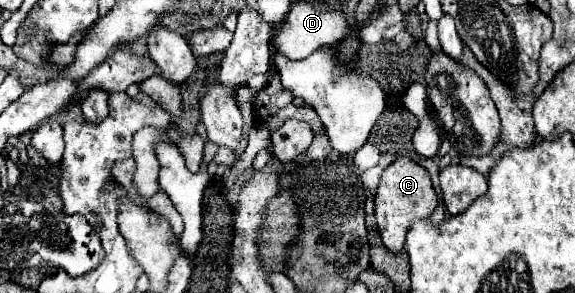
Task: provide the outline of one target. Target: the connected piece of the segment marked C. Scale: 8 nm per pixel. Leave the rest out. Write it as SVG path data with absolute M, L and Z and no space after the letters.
M398 156L380 176L374 204L376 204L376 222L378 222L378 232L380 232L382 242L386 244L388 250L400 252L404 248L410 220L428 218L438 206L438 198L432 188L428 170L408 156Z

